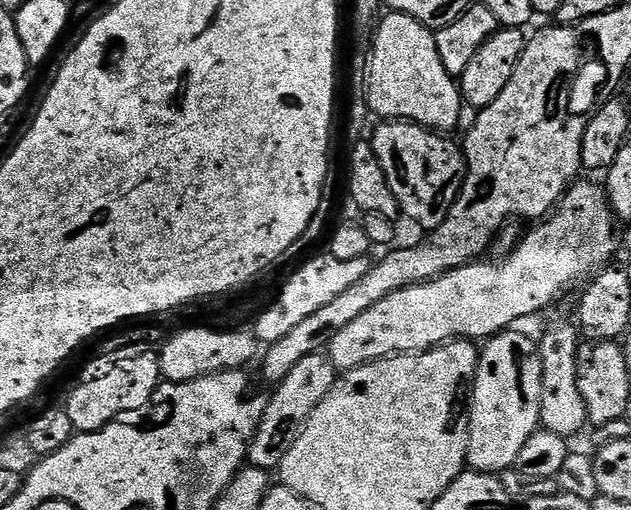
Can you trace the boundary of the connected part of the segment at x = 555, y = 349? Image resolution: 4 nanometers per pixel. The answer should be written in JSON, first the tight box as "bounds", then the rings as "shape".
{"bounds":[538,324,589,438],"shape":[[[560,324],[538,340],[542,358],[540,423],[543,431],[553,432],[565,438],[573,438],[572,436],[578,435],[583,428],[589,427],[586,402],[582,402],[582,394],[578,394],[578,374],[576,373],[576,359],[582,336],[573,325],[572,328],[568,324]]]}

